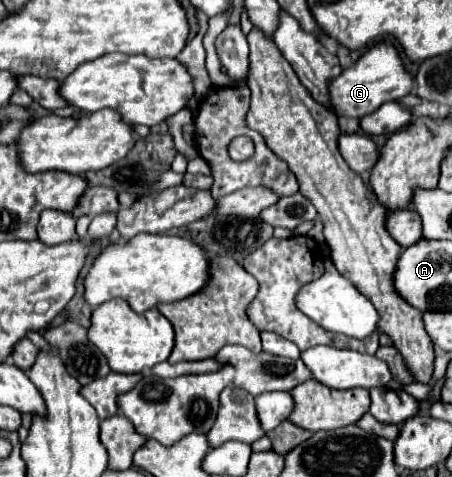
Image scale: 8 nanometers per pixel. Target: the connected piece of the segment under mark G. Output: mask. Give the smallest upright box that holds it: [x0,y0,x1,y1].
[330,43,414,119]

